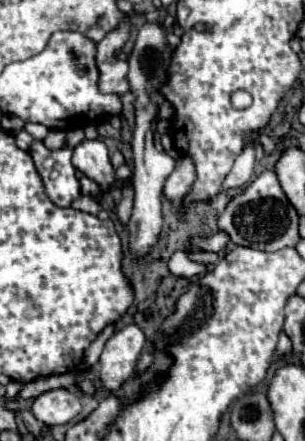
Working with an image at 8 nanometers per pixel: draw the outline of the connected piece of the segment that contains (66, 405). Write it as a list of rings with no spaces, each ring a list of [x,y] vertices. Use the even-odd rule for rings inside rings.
[[[57,389],[57,391],[49,391],[41,397],[37,397],[33,401],[31,407],[33,415],[37,421],[41,421],[43,425],[65,425],[69,421],[73,421],[75,415],[81,413],[81,401],[75,393],[65,391],[65,389]]]

